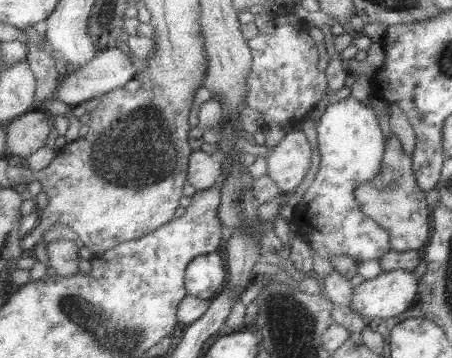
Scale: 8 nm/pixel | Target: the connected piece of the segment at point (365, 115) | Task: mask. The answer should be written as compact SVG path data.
M351 95L332 104L328 103L323 115L318 118L316 123L316 140L320 152L318 172L312 184L300 197L299 203L294 206L295 211L290 222L296 226L296 232L308 244L309 249L328 262L334 256L352 256L358 262L382 258L382 254L391 251L388 233L359 209L358 203L352 195L352 190L358 184L362 184L378 174L379 164L382 162L382 154L384 154L385 137L382 136L373 110L370 106L364 106Z

